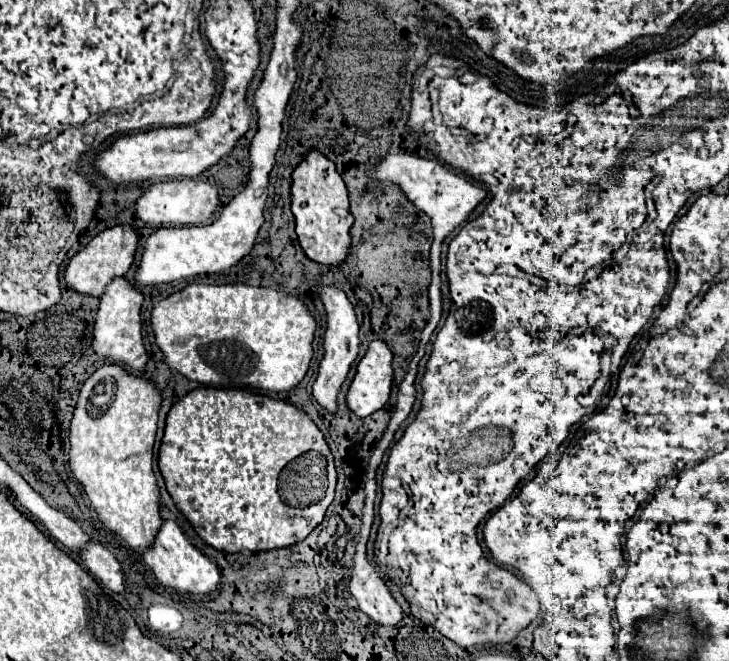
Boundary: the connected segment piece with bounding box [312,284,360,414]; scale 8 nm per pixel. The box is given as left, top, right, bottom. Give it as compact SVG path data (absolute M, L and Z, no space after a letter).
M316 284L316 290L318 290L318 296L320 296L324 308L326 308L326 332L324 332L324 358L320 362L320 372L318 372L318 378L312 386L312 394L318 400L318 404L322 404L330 414L334 414L336 396L340 392L340 386L346 380L348 370L358 356L358 346L360 346L358 320L356 320L352 304L348 302L348 298L342 290L334 288L332 284Z

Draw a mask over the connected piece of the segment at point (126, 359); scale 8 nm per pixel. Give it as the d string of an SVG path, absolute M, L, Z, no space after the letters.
M114 278L104 294L100 296L100 306L94 318L94 338L92 338L92 350L100 358L108 358L110 362L120 364L126 370L142 372L144 364L148 360L148 354L142 346L142 320L140 320L140 308L142 308L144 296L128 284L124 278Z

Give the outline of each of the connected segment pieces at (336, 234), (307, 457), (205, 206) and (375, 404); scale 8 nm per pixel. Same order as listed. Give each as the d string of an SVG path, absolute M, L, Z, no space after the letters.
M308 150L302 162L292 172L290 186L292 214L296 220L296 234L306 256L320 264L340 264L346 258L350 246L350 226L354 222L348 210L348 192L344 180L336 172L332 160L320 150Z
M200 386L180 398L168 412L166 416L166 430L164 438L160 444L158 452L158 466L160 472L166 480L166 488L178 506L178 510L188 518L196 534L212 548L222 550L222 552L260 552L260 550L274 550L274 548L286 548L292 546L300 540L304 540L324 518L326 508L332 504L334 498L334 488L336 488L336 470L334 470L334 460L330 454L330 448L324 440L324 434L316 428L316 424L306 416L304 410L292 406L290 402L284 400L274 400L264 394L254 394L246 390L226 390L226 388L214 388L214 386Z
M166 180L156 182L136 202L136 216L150 226L192 226L206 224L218 204L218 190L200 180Z
M372 340L360 360L346 394L346 406L358 418L380 410L390 396L392 352L382 340Z

